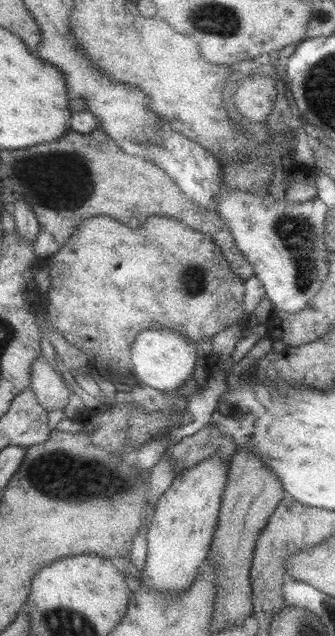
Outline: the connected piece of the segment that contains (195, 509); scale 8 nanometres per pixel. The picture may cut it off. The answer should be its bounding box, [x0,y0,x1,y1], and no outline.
[143,456,229,593]

